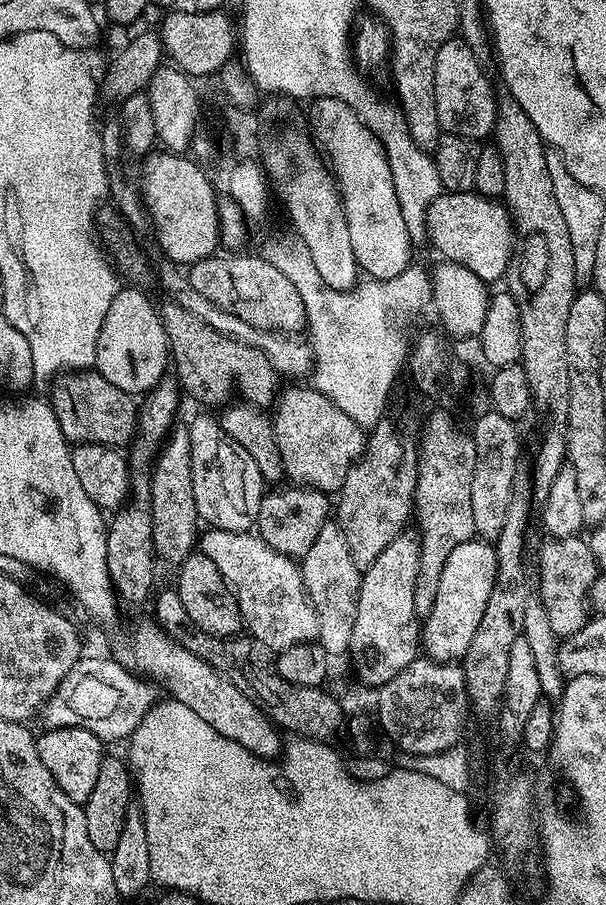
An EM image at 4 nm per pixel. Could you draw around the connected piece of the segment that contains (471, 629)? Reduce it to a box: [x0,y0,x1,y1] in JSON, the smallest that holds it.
[422,538,498,664]

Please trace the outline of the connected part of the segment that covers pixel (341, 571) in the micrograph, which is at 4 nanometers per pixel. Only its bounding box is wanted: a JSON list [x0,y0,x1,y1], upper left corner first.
[302,522,362,658]

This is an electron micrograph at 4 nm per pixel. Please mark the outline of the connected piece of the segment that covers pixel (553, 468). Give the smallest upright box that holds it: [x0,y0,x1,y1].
[494,98,578,502]

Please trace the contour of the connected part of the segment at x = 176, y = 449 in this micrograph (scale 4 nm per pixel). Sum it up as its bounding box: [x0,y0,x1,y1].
[150,426,198,566]

